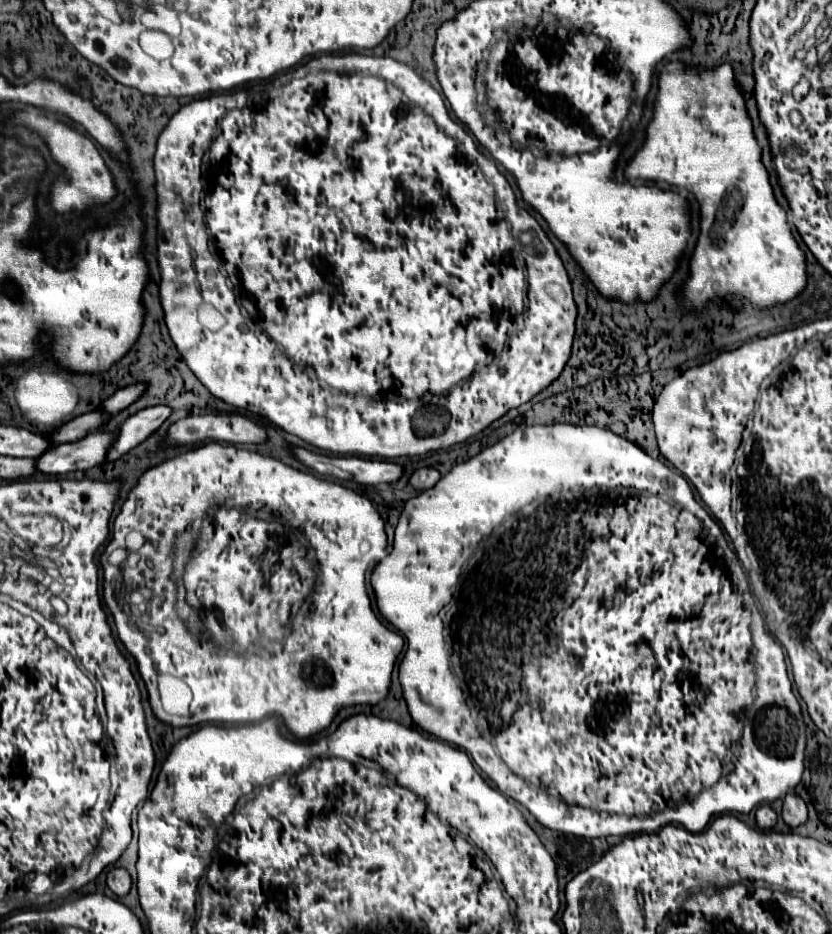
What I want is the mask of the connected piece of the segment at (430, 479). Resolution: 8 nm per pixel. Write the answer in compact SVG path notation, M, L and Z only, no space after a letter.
M421 467L421 469L417 469L413 473L411 485L417 487L417 489L427 489L427 487L435 485L439 479L441 479L441 473L437 469L433 469L433 467Z

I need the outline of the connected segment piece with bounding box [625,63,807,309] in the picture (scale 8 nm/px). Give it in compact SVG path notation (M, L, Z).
M667 65L659 77L655 117L647 127L647 141L625 169L627 177L665 181L675 189L693 193L701 203L701 235L691 257L691 279L683 287L685 307L703 309L711 297L739 293L759 307L793 299L805 287L805 255L797 247L785 219L785 211L773 197L767 171L761 163L761 149L753 137L745 101L735 89L731 65L721 65L711 73L687 71L683 65Z

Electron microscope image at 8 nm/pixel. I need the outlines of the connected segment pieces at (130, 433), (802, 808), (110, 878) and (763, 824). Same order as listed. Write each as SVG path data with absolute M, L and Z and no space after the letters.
M155 405L151 409L143 409L143 411L135 413L133 417L129 417L123 425L119 425L119 439L109 449L107 461L115 461L129 449L137 447L151 433L155 433L163 425L163 421L169 419L169 415L171 415L171 407Z
M791 791L783 797L783 813L781 815L789 827L797 827L807 821L807 805L795 791Z
M123 867L111 869L111 871L107 873L107 885L109 885L109 889L111 889L115 895L125 897L125 895L129 893L129 889L131 889L131 875L129 875L129 871L123 869Z
M761 805L757 809L757 825L761 829L771 829L777 821L777 813L771 809L771 805Z

